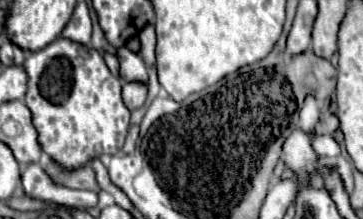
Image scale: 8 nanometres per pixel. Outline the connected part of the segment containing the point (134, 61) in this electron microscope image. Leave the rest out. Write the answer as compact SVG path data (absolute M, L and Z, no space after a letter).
M121 47L117 51L119 63L121 63L121 77L123 81L139 81L143 85L149 83L149 75L147 75L147 67L143 63L143 59L137 53L131 53L127 47Z

